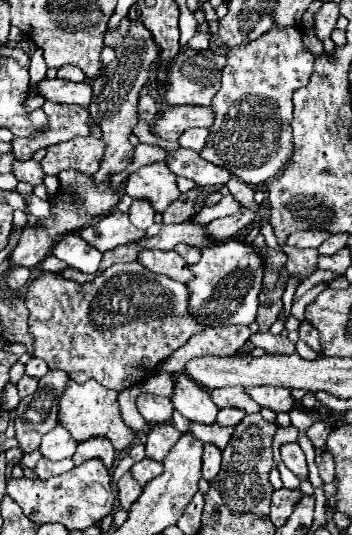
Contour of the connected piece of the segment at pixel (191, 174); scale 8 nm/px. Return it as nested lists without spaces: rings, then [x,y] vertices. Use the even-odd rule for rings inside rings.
[[[178,148],[168,154],[166,164],[174,174],[190,178],[198,186],[226,186],[230,180],[230,172],[226,168],[204,162],[194,150]]]

